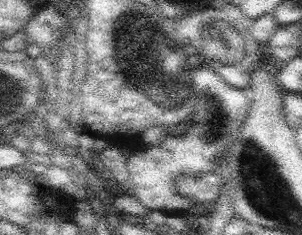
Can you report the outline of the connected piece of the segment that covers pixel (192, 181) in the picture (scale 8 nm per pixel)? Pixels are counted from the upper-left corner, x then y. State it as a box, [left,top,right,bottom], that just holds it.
[176,172,223,206]

